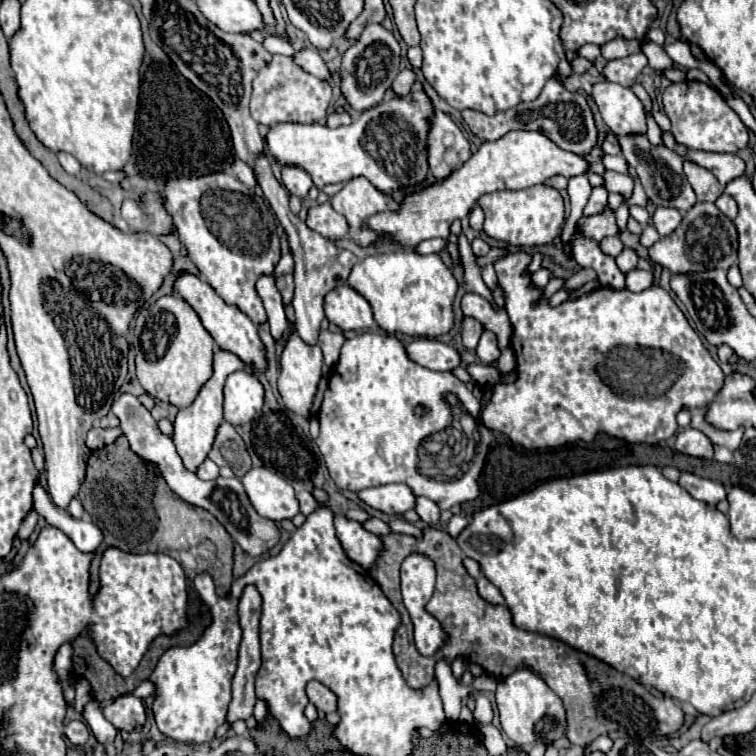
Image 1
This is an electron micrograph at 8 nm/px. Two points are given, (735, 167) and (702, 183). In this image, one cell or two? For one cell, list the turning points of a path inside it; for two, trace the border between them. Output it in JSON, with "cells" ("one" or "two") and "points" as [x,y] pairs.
{"cells":"two","points":[[684,160],[692,161],[708,169],[717,178],[717,181],[724,186]]}

